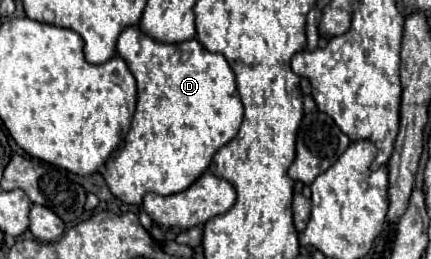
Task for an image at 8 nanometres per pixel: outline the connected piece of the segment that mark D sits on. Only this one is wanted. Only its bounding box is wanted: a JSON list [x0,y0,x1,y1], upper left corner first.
[104,26,244,206]

